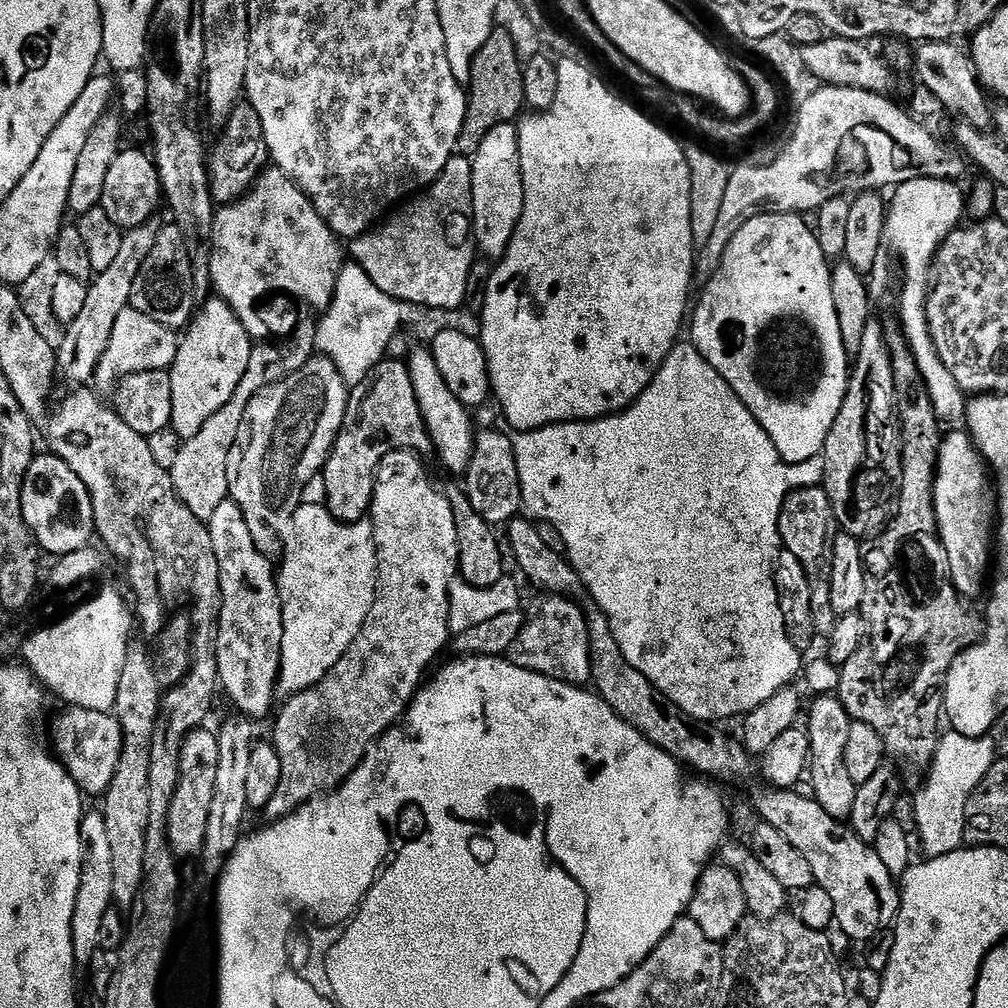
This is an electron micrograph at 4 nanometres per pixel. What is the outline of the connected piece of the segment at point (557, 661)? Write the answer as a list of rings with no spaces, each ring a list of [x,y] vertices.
[[[548,594],[543,599],[536,617],[524,623],[518,638],[514,638],[508,647],[506,659],[522,670],[542,674],[551,680],[577,686],[587,685],[592,679],[592,663],[588,623],[583,607],[567,596]]]

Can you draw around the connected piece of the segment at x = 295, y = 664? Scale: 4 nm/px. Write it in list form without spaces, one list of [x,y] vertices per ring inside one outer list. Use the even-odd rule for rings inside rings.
[[[301,504],[284,537],[284,554],[278,564],[284,623],[278,688],[285,697],[322,682],[338,658],[350,650],[369,606],[376,601],[377,579],[371,523],[343,524],[323,504]]]

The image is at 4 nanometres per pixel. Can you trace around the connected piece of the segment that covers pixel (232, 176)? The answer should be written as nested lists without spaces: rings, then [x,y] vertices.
[[[241,102],[230,114],[224,125],[220,141],[211,145],[208,162],[208,179],[210,180],[210,194],[217,206],[235,204],[247,194],[252,185],[260,177],[261,172],[269,167],[270,157],[266,146],[266,134],[262,130],[262,118],[258,118],[258,110],[247,102]]]

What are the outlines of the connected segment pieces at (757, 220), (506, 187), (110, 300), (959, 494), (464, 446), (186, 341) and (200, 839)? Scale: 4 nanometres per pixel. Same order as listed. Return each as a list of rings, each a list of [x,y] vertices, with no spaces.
[[[766,212],[746,222],[730,238],[726,246],[726,254],[714,274],[714,278],[708,284],[708,287],[699,293],[700,305],[695,305],[694,311],[690,316],[690,328],[692,324],[691,343],[695,344],[697,350],[726,378],[726,382],[742,398],[742,402],[758,418],[762,430],[770,434],[770,442],[778,450],[780,457],[788,464],[797,464],[806,462],[810,458],[821,455],[824,450],[824,443],[842,410],[842,402],[848,393],[848,382],[850,379],[850,352],[848,356],[849,345],[842,338],[842,326],[838,326],[838,310],[834,306],[834,290],[830,290],[830,278],[832,270],[829,257],[822,254],[822,246],[818,242],[815,231],[810,227],[803,215],[794,212]]]
[[[515,123],[499,124],[482,138],[472,162],[472,231],[476,246],[481,257],[489,256],[492,262],[499,262],[510,242],[514,238],[514,230],[518,226],[518,218],[522,218],[522,202],[524,201],[524,187],[522,186],[522,170],[520,169],[520,151],[518,138],[520,133]]]
[[[153,218],[137,228],[129,228],[124,232],[122,247],[118,249],[118,258],[107,270],[102,270],[88,284],[86,303],[74,318],[63,329],[64,337],[56,348],[56,363],[61,377],[76,382],[88,382],[96,375],[98,362],[102,362],[102,354],[106,354],[106,346],[110,346],[110,334],[114,334],[114,322],[118,322],[118,314],[129,308],[134,290],[134,278],[138,278],[138,270],[142,270],[142,262],[150,258],[150,250],[154,250],[154,242],[158,242],[161,221]]]
[[[964,430],[949,432],[952,433],[949,436],[947,433],[940,441],[936,481],[932,491],[936,531],[950,562],[954,586],[961,596],[971,598],[983,588],[985,591],[990,576],[990,561],[994,556],[994,525],[998,520],[998,492],[990,469],[972,437]]]
[[[413,347],[406,357],[406,375],[410,378],[412,389],[414,390],[414,398],[418,398],[418,410],[422,410],[422,418],[426,430],[432,439],[432,447],[435,455],[440,455],[440,460],[452,472],[463,474],[467,472],[470,466],[470,458],[472,451],[476,445],[477,429],[472,428],[473,413],[465,408],[462,402],[458,402],[458,398],[454,398],[454,394],[450,394],[450,386],[446,386],[446,378],[442,378],[442,374],[438,371],[438,362],[434,362],[431,351],[427,347]]]
[[[210,298],[199,305],[186,331],[179,337],[170,369],[170,390],[174,394],[170,428],[180,435],[181,441],[194,438],[194,434],[206,426],[206,418],[214,418],[214,414],[230,402],[234,390],[238,390],[238,382],[242,382],[242,374],[246,374],[246,366],[250,366],[254,339],[248,333],[251,332],[249,325],[243,324],[229,301],[227,304],[216,299]]]
[[[196,729],[184,740],[180,759],[180,781],[168,815],[168,845],[177,857],[199,857],[206,842],[206,822],[210,822],[210,805],[214,803],[214,782],[218,778],[218,742],[215,731]]]

